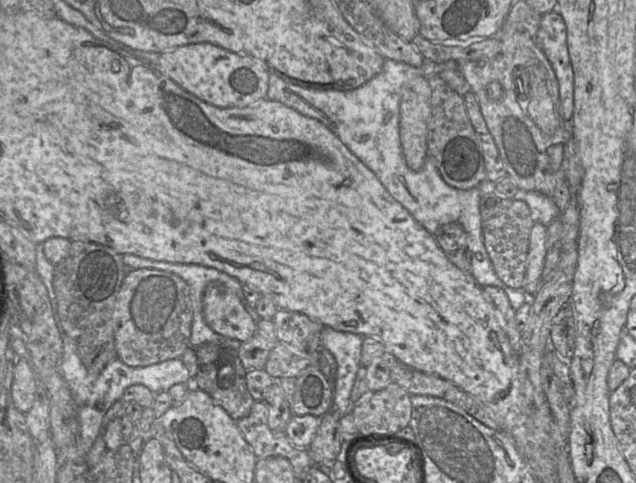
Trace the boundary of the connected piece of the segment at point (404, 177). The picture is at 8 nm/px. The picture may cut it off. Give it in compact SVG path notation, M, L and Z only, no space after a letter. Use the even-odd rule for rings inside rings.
M385 59L382 70L368 80L363 85L351 89L319 89L299 86L285 81L276 74L270 73L268 79L268 91L266 98L278 101L288 107L293 108L299 113L315 118L330 129L341 142L368 168L370 169L391 194L429 233L436 234L444 225L457 223L462 226L467 236L468 248L473 253L477 253L479 248L479 222L482 219L480 214L480 198L482 190L480 187L474 187L467 190L461 190L449 186L440 175L436 165L428 156L423 167L419 171L410 169L405 161L402 146L399 137L399 109L400 101L405 85L418 76L430 77L438 75L449 85L451 89L460 95L468 91L467 82L463 75L455 67L456 62L446 64L437 64L425 60L424 63L415 67L403 62L391 59Z

